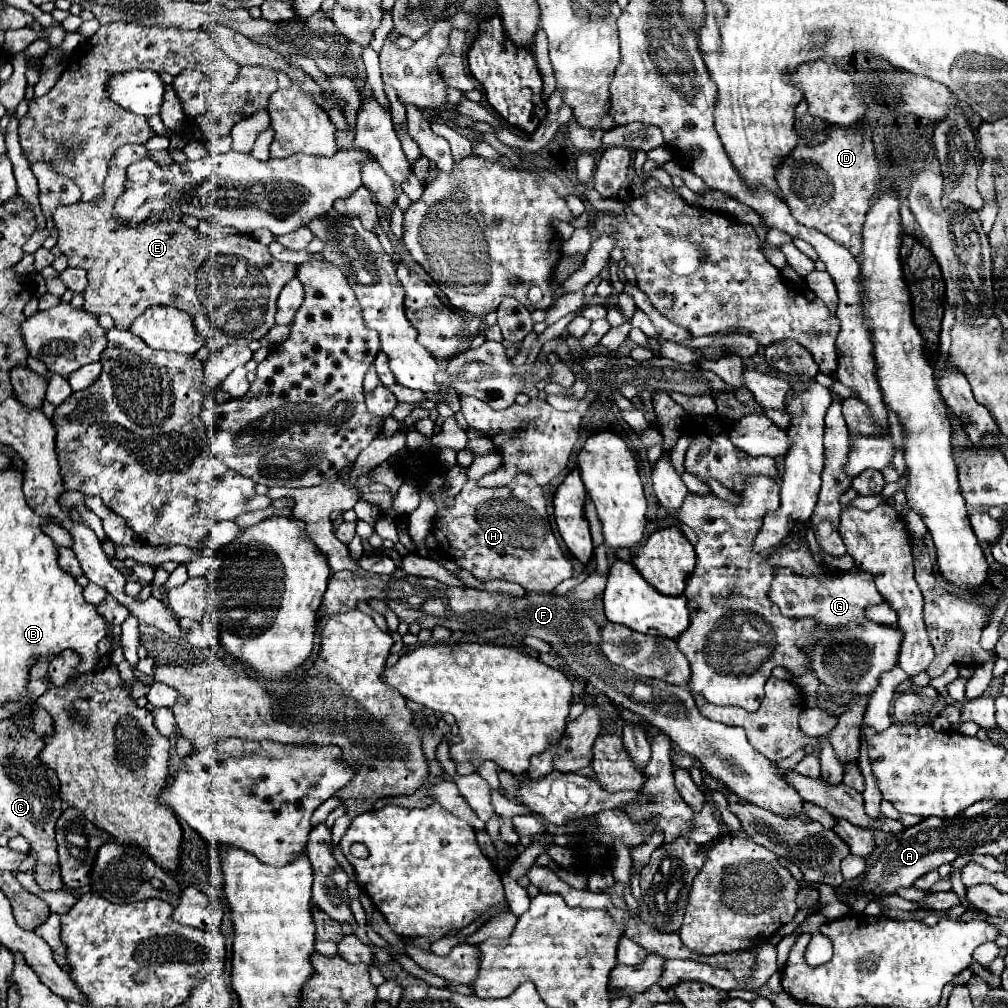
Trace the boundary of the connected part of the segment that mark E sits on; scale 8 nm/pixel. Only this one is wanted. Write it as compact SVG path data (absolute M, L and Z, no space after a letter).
M126 144L122 146L122 150L118 150L110 162L110 172L106 176L106 182L104 182L104 194L102 194L102 200L98 202L76 202L76 204L70 204L70 206L60 206L56 212L54 212L54 224L60 232L60 238L58 238L58 248L68 256L68 262L70 266L74 268L84 268L88 272L88 288L84 292L84 304L90 312L94 314L110 314L116 322L118 328L128 328L146 308L150 306L174 306L178 310L184 310L188 312L192 318L194 318L194 328L206 338L206 346L212 348L212 350L220 350L222 346L228 346L228 344L250 344L250 340L260 340L268 334L268 330L274 326L274 314L276 314L276 298L280 294L280 290L286 286L286 282L290 282L294 276L296 276L296 266L294 264L288 264L288 262L280 262L276 260L270 250L266 246L262 246L254 234L232 234L232 242L218 242L218 240L208 240L204 234L200 234L198 228L190 228L186 226L180 218L166 218L166 222L142 222L142 226L126 226L126 222L118 222L118 218L114 218L112 210L114 210L114 202L116 198L120 198L124 192L126 192L126 168L138 160L144 158L153 159L160 166L169 166L175 162L170 156L168 150L158 150L158 152L152 152L152 150L146 150L146 146L140 146L140 144Z

